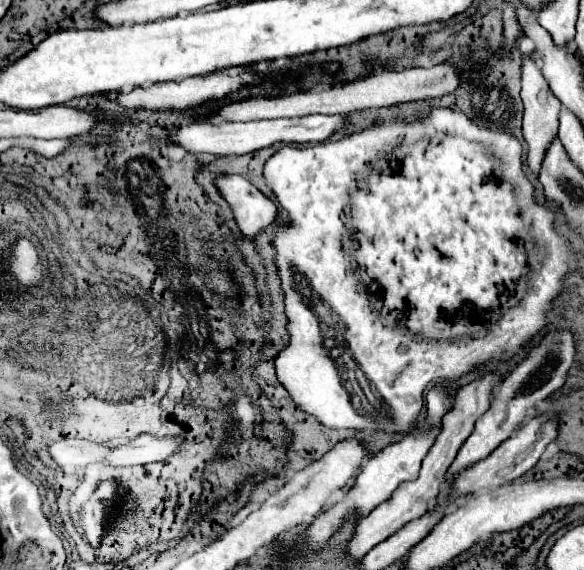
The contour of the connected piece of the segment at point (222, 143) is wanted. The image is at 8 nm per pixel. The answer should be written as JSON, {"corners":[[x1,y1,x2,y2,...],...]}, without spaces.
{"corners":[[311,114,311,116,299,116,299,118,275,118,275,120,251,120,251,122,221,122,221,124,183,124,179,132,171,136,175,144,179,144,183,150,193,154,213,154,213,156,237,156,237,154,249,154,261,148,269,148,277,142,285,144,309,144,309,142,325,142,341,128,347,128,351,122,343,114]]}

